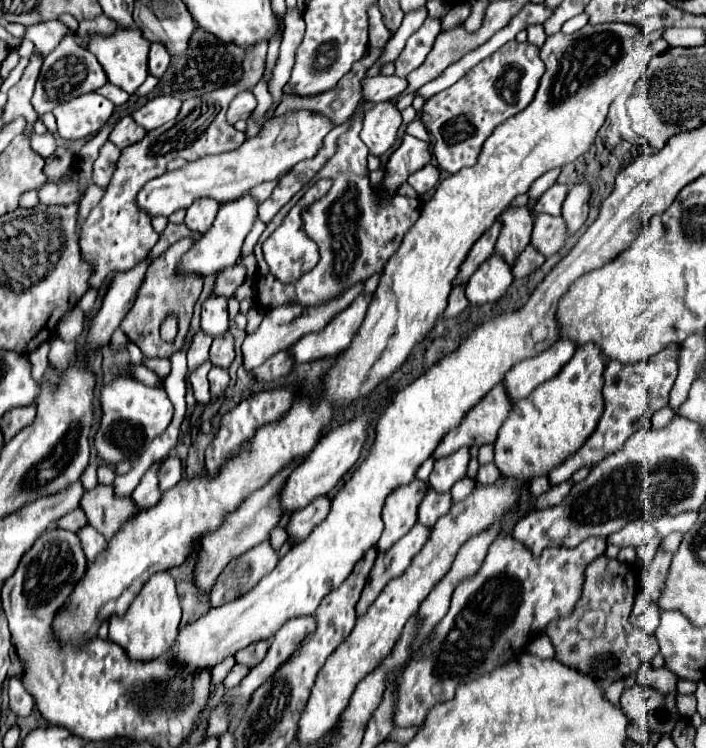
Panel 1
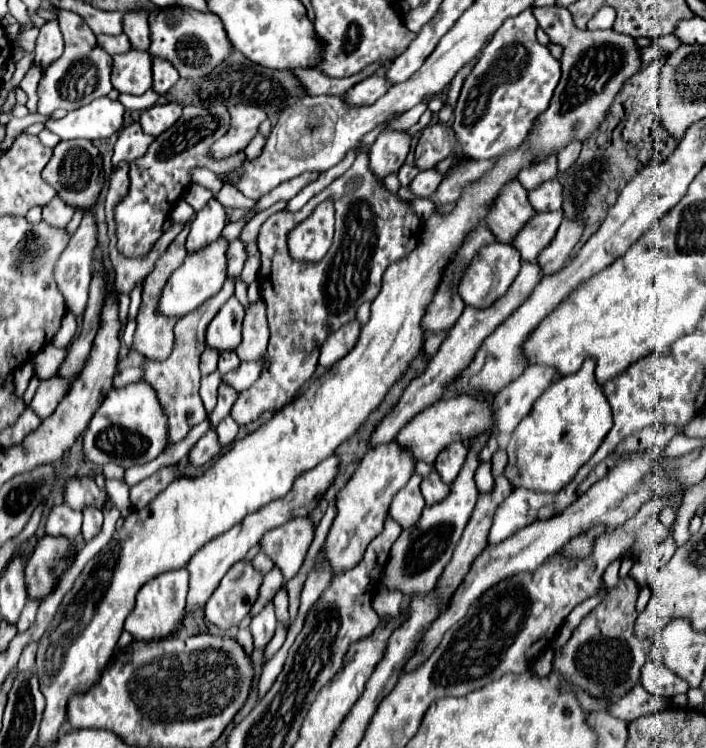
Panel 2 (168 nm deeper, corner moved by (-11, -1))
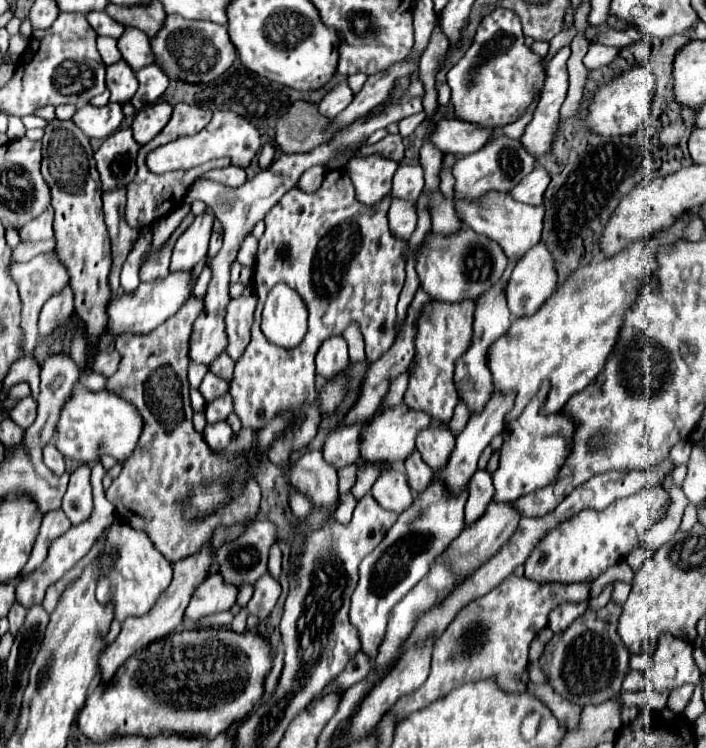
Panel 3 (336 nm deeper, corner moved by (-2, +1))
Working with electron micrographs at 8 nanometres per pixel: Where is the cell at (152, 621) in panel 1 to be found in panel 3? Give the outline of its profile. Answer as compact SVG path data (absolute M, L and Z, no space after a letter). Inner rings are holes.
M114 523L106 533L106 545L102 553L110 553L112 549L118 551L118 561L114 567L104 567L104 577L98 583L96 597L100 603L114 601L114 619L124 621L128 617L142 617L146 615L158 601L158 597L166 591L172 581L172 563L154 549L152 541L146 533L134 531L128 523Z

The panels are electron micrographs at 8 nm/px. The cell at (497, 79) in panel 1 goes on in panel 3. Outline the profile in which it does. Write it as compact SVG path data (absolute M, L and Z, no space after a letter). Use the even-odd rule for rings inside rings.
M498 7L490 19L482 21L474 43L446 77L452 89L454 117L474 123L480 129L496 131L520 119L526 109L540 99L546 81L546 69L542 65L542 57L524 43L520 19L512 11Z

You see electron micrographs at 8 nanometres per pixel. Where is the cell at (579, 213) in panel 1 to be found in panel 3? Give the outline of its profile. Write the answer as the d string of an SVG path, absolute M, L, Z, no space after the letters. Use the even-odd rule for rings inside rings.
M540 241L516 263L508 283L508 309L514 319L538 311L558 285L554 257L546 243Z

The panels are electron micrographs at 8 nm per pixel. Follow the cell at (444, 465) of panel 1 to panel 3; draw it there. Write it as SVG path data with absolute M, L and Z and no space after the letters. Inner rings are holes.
M448 427L426 429L420 431L416 439L416 449L434 471L442 471L454 451L454 437L448 431Z

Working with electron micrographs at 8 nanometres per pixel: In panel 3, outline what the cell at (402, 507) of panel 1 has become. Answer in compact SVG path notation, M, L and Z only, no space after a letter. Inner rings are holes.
M390 469L380 473L378 481L372 487L372 495L384 509L394 513L402 513L414 501L412 489L406 481L406 473L402 469Z

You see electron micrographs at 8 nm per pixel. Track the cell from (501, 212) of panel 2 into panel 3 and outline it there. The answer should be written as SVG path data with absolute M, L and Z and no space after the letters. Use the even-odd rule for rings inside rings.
M496 139L488 145L484 145L480 151L464 155L452 169L452 175L456 179L454 201L478 201L482 195L488 191L498 191L498 193L508 193L524 175L528 175L534 169L534 159L526 153L526 149L520 145L516 139Z

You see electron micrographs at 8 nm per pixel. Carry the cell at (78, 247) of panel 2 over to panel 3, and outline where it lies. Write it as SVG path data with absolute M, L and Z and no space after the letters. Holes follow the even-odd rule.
M52 251L52 253L40 253L34 259L26 261L26 263L14 263L14 267L10 269L14 275L14 281L18 283L20 289L20 297L22 297L22 331L24 331L24 351L26 355L34 351L36 347L36 337L38 337L38 315L42 305L56 293L60 293L66 285L68 285L68 271L64 267L64 263L60 261L60 257Z

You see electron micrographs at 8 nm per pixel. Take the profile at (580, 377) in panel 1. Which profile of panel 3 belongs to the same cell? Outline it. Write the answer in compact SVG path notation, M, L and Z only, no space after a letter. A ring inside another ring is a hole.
M546 383L546 387L542 387L542 391L534 399L530 399L522 415L506 423L504 445L500 449L500 465L496 473L492 474L495 502L514 501L536 489L542 489L554 483L554 479L558 477L558 471L562 469L562 463L566 463L566 459L570 457L574 431L578 425L574 423L574 419L570 419L570 415L562 411L554 415L542 413L542 407L544 407L542 403L546 403L548 391L550 391L550 385Z

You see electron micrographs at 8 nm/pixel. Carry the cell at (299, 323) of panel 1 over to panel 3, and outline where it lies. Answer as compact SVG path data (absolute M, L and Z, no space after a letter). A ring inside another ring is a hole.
M206 373L204 381L202 381L202 385L200 385L200 393L202 393L202 397L206 399L206 403L210 403L212 399L226 395L226 393L228 393L228 387L230 387L230 383L228 383L226 379L216 377L214 373Z

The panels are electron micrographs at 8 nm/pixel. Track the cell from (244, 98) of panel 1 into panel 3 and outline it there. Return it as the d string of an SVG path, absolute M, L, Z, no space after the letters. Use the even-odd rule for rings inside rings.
M214 111L212 121L200 133L196 133L192 137L182 137L182 139L170 141L170 143L154 149L148 155L146 163L152 173L168 173L168 171L178 171L178 169L188 171L190 167L202 165L202 163L206 163L210 159L218 159L218 157L228 157L234 165L248 167L252 157L260 151L260 147L262 147L260 135L246 117L242 117L234 111Z

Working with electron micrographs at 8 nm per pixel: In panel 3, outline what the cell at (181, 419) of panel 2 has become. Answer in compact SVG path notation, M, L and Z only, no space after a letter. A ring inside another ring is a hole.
M190 297L186 307L182 307L174 319L162 323L162 327L154 329L150 335L118 335L116 351L122 355L122 361L106 385L108 391L130 399L144 419L142 439L138 441L134 455L122 465L120 477L112 481L110 489L106 489L106 499L116 507L116 515L134 529L144 531L154 541L154 547L170 559L170 563L198 551L198 543L210 535L210 527L230 523L230 519L238 519L242 511L258 511L260 505L260 487L254 479L250 479L250 487L246 487L246 491L238 497L238 503L234 503L226 515L206 519L206 523L182 523L180 517L182 503L178 501L184 501L194 485L218 479L218 475L230 475L230 467L246 461L244 457L226 459L224 455L210 451L202 433L196 433L192 427L192 407L188 397L190 385L186 375L190 365L188 341L202 305L204 301L200 297Z

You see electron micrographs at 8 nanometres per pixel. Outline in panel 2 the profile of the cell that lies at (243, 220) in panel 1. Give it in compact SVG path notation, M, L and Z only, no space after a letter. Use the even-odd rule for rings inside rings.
M217 239L211 245L203 247L199 253L187 255L185 263L165 283L165 287L161 291L161 297L159 297L159 303L157 303L157 313L165 315L165 317L181 319L187 313L195 311L209 297L213 297L221 289L223 281L227 279L227 275L225 275L225 269L227 269L225 251L227 251L227 241L225 239Z

